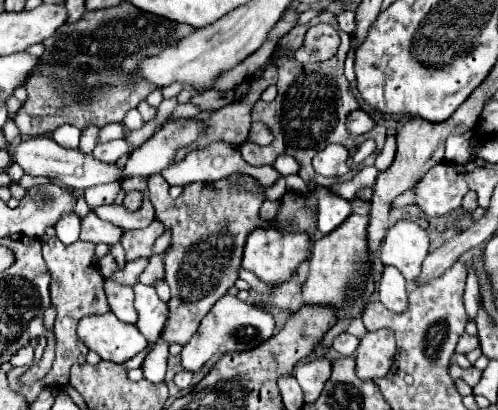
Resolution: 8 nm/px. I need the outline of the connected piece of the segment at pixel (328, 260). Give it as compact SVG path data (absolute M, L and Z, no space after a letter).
M352 213L338 229L314 243L310 255L310 273L302 287L304 303L332 305L338 311L338 319L360 315L364 297L374 293L372 269L368 269L368 249L364 249L364 225L368 225L368 217Z

